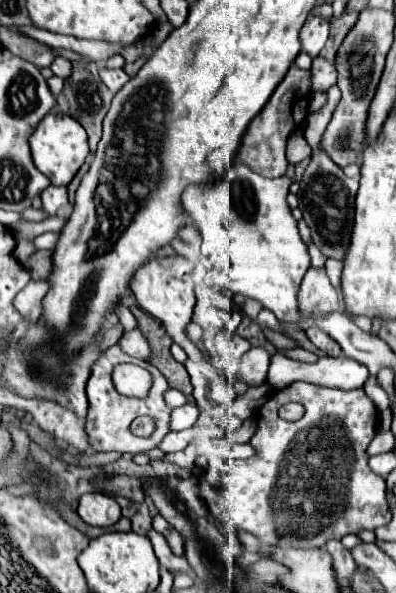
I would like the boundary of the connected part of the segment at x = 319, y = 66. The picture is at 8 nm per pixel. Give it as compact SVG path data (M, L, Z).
M322 56L314 58L310 74L312 74L312 90L314 92L326 92L330 86L336 84L336 68L332 62L324 60Z

